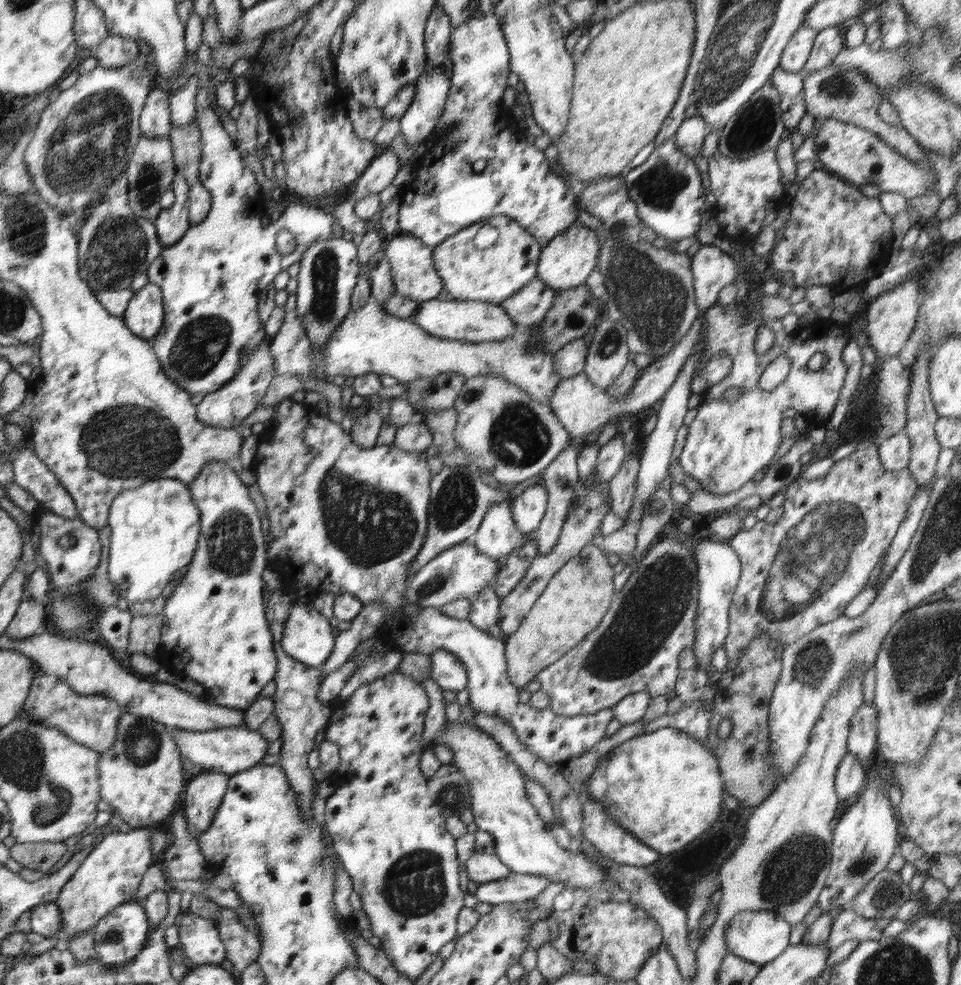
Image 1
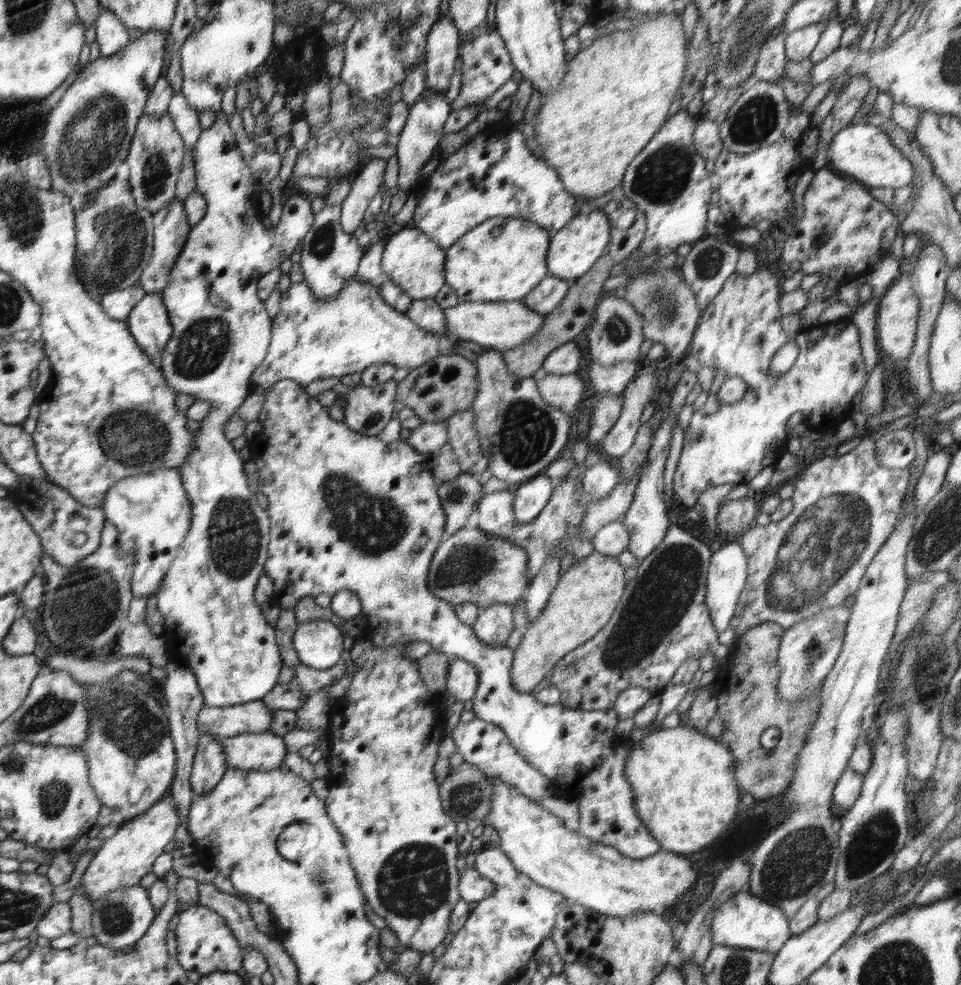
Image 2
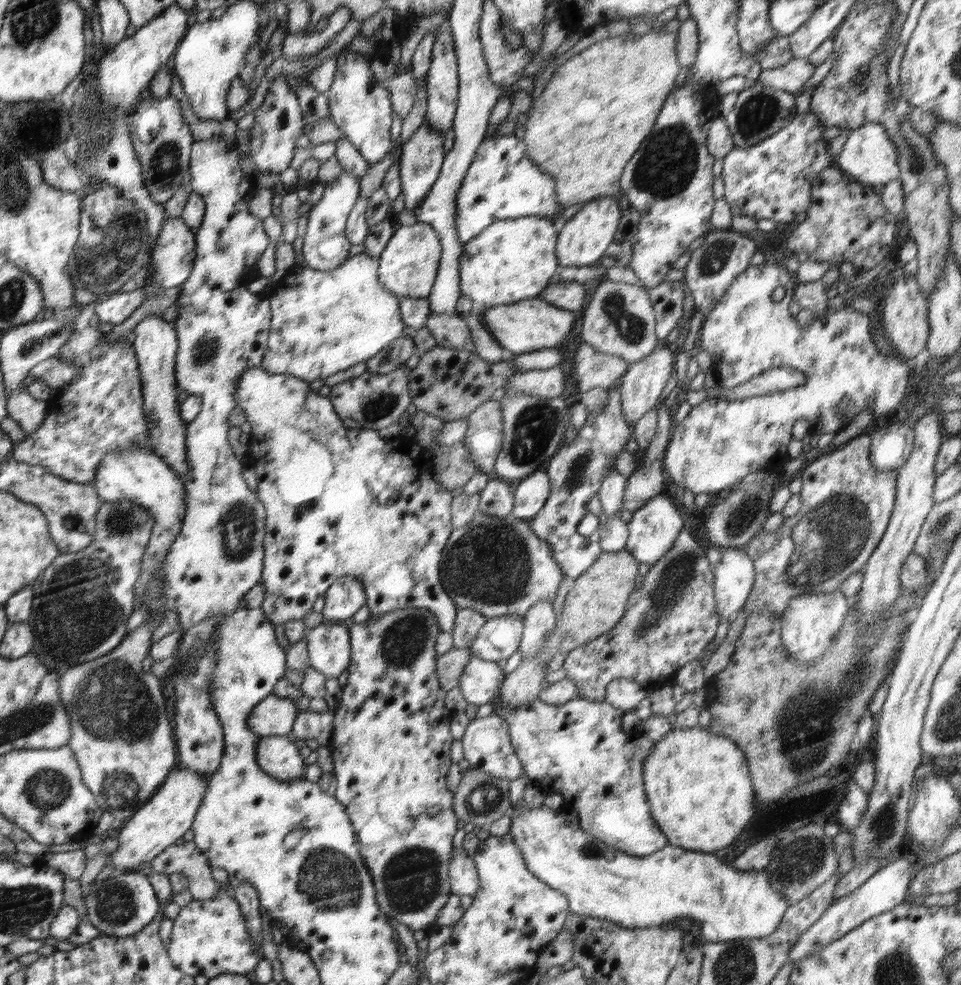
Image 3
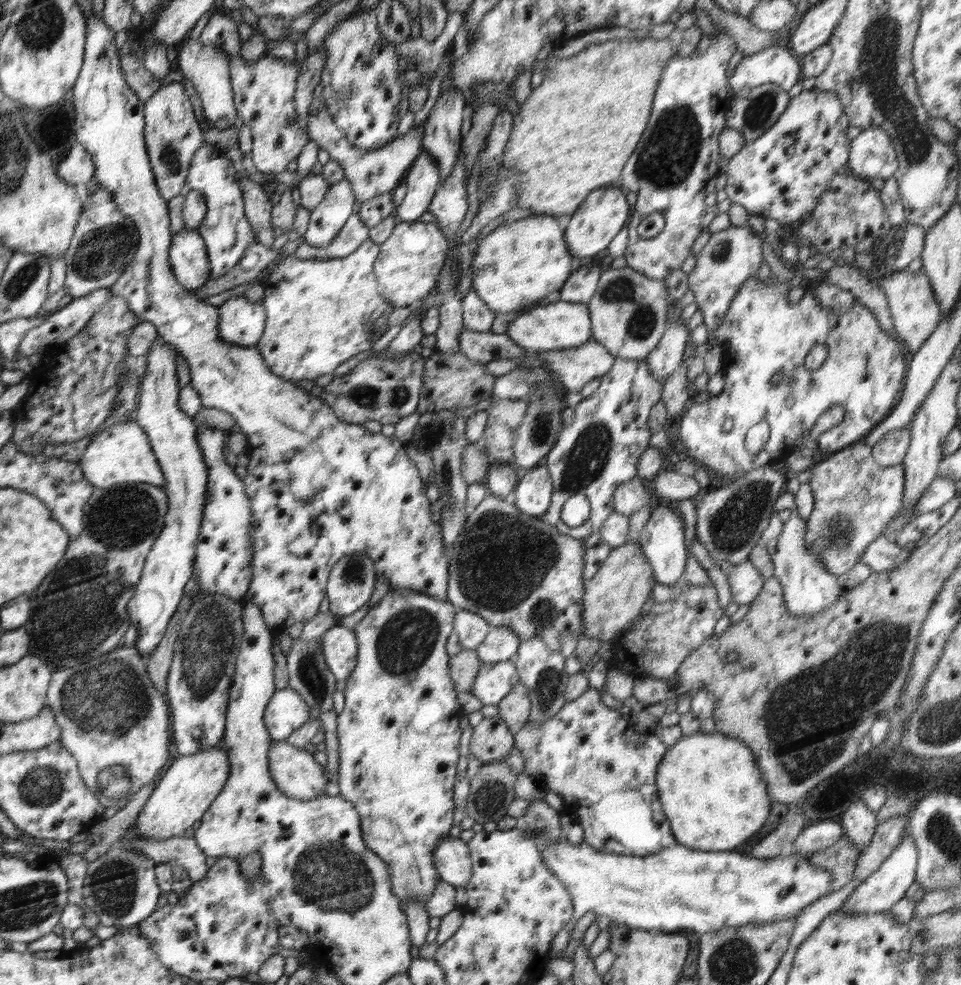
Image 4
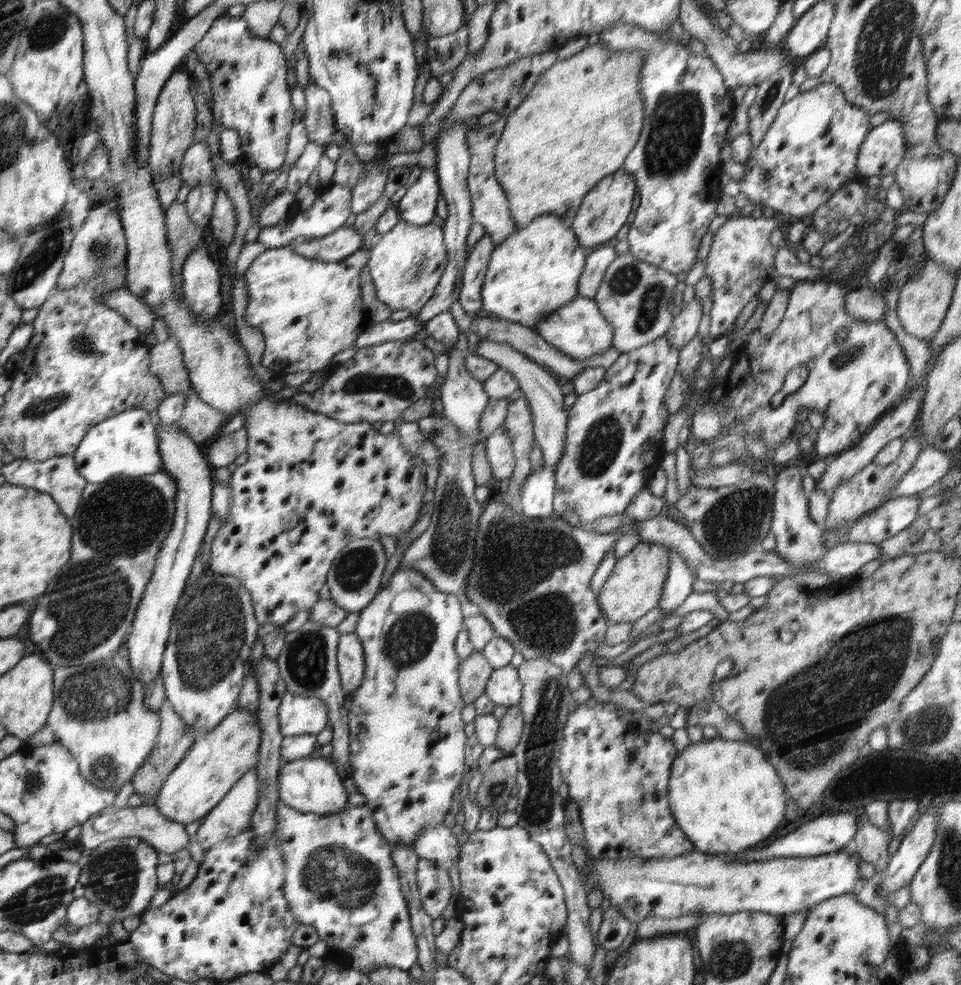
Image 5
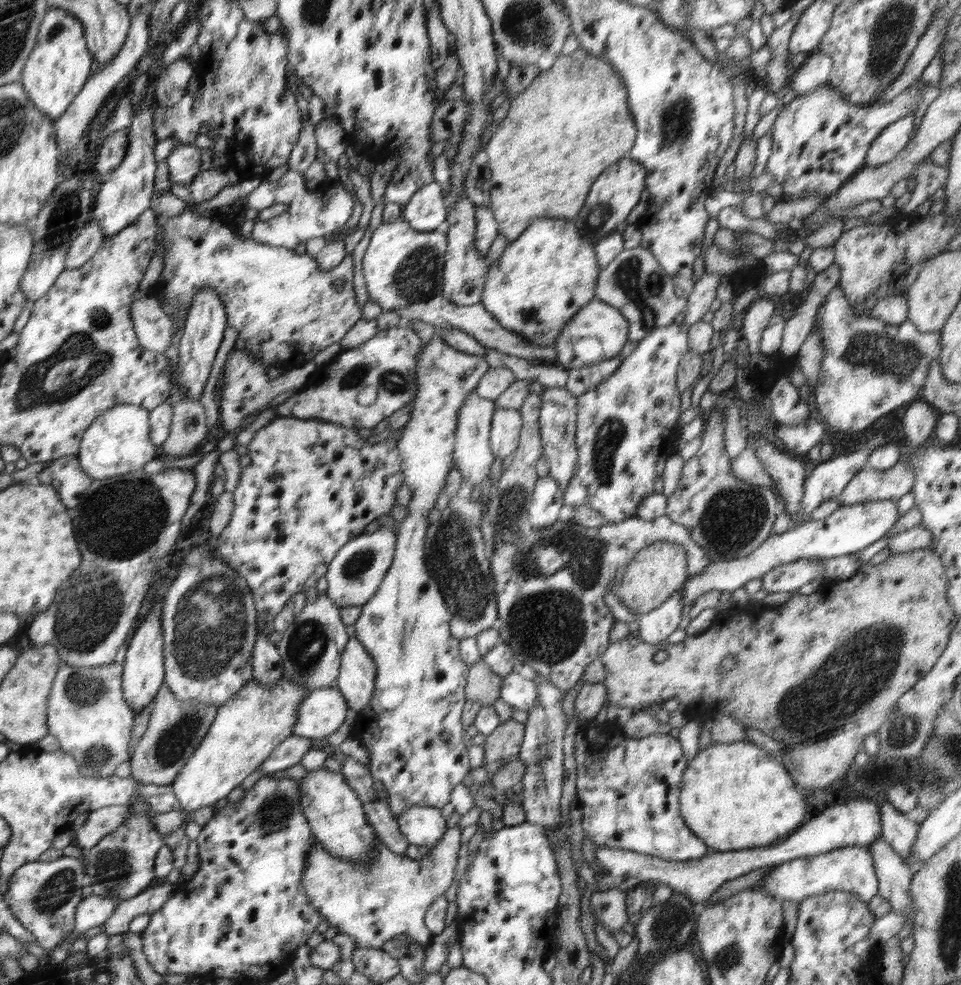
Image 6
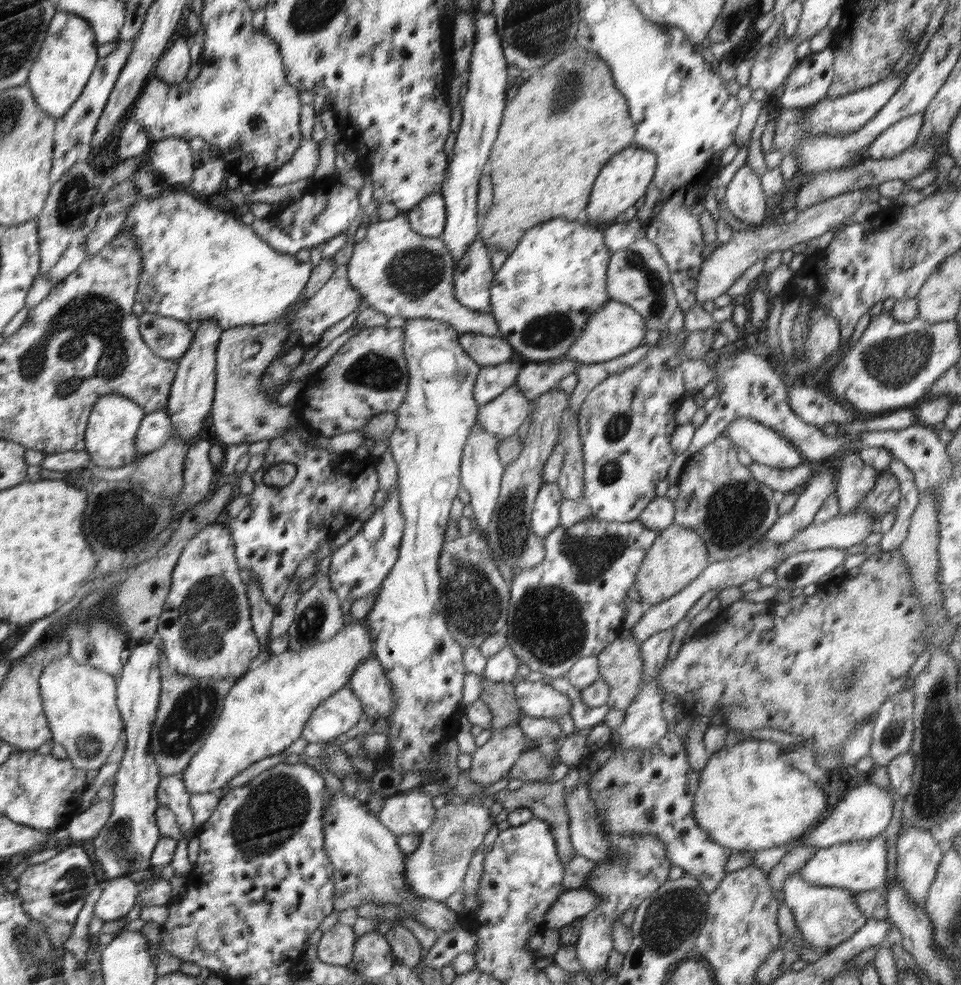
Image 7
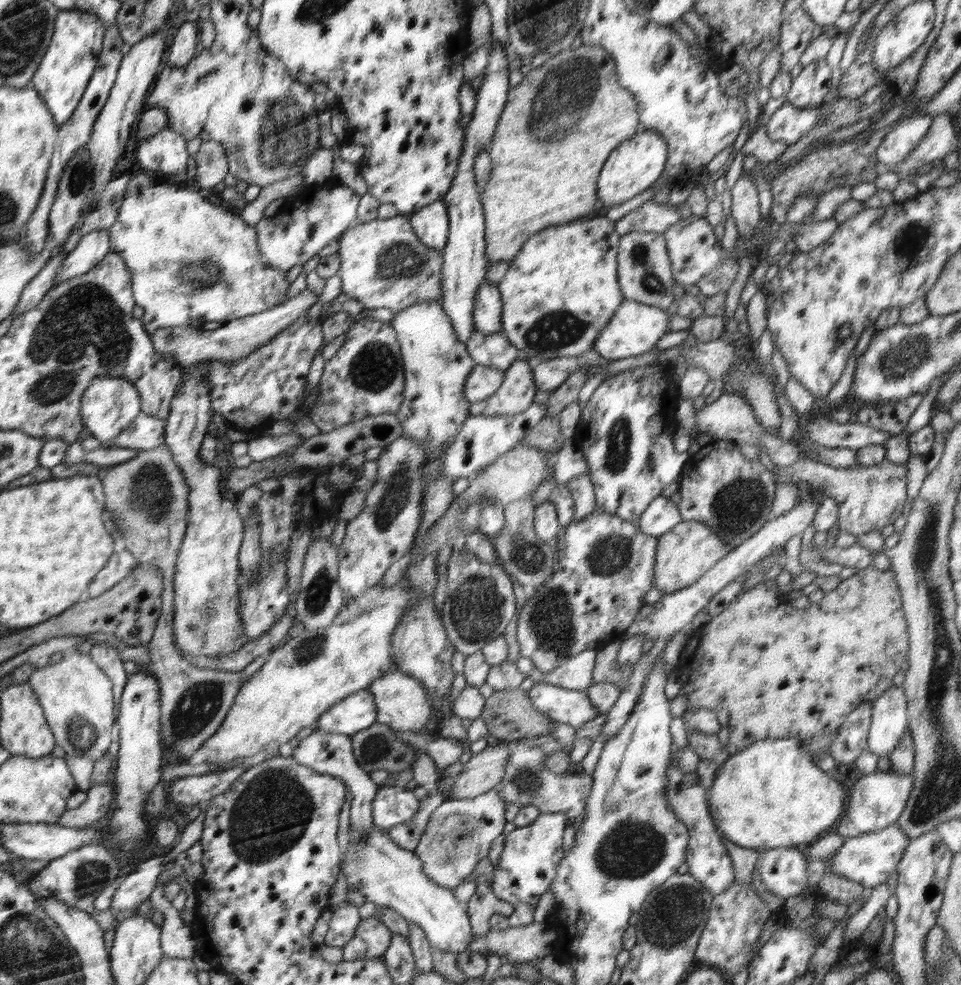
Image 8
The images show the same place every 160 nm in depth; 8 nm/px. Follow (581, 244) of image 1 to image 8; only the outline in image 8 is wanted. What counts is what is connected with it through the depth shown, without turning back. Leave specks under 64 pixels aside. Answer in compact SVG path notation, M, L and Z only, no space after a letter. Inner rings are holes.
M639 129L632 139L622 142L608 156L598 178L597 196L604 210L620 205L643 193L648 188L656 186L665 164L668 160L669 149L662 135L653 130Z

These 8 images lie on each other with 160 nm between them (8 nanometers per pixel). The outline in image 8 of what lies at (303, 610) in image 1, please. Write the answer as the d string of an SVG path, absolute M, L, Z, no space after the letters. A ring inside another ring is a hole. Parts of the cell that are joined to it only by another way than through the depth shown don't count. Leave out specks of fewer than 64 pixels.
M390 669L380 678L376 678L368 686L367 690L374 695L376 723L386 724L394 730L412 731L415 733L430 732L430 730L425 730L425 726L433 715L432 699L424 691L422 683L418 679L414 679L414 676L396 669Z

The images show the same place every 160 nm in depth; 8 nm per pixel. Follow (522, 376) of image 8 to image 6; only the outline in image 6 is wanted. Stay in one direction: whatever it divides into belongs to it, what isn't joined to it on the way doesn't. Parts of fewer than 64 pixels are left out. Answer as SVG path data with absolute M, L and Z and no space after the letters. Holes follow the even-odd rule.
M496 408L493 412L489 443L496 459L508 458L519 445L522 415L518 408Z

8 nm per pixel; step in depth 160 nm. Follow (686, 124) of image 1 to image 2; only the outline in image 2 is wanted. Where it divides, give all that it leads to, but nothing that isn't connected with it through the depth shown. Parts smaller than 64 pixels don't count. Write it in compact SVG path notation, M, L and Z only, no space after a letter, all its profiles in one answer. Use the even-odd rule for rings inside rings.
M702 118L697 122L692 141L696 147L696 153L711 164L724 151L724 142L720 139L719 126L715 121Z

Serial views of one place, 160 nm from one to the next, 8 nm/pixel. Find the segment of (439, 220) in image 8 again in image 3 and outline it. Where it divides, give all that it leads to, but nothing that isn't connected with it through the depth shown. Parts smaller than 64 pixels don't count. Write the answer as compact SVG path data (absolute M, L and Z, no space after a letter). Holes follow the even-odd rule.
M425 119L412 137L402 145L399 150L400 159L400 180L402 181L402 191L405 202L404 210L414 212L420 202L424 202L425 196L430 192L434 182L441 172L443 160L447 153L447 140L439 130L433 129Z

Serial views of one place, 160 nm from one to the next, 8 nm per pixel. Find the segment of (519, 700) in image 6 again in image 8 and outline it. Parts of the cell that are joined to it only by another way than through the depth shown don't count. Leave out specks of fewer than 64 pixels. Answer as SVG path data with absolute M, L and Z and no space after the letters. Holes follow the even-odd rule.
M535 684L527 692L532 707L546 716L578 728L601 713L590 703L585 691L567 690L554 684Z

